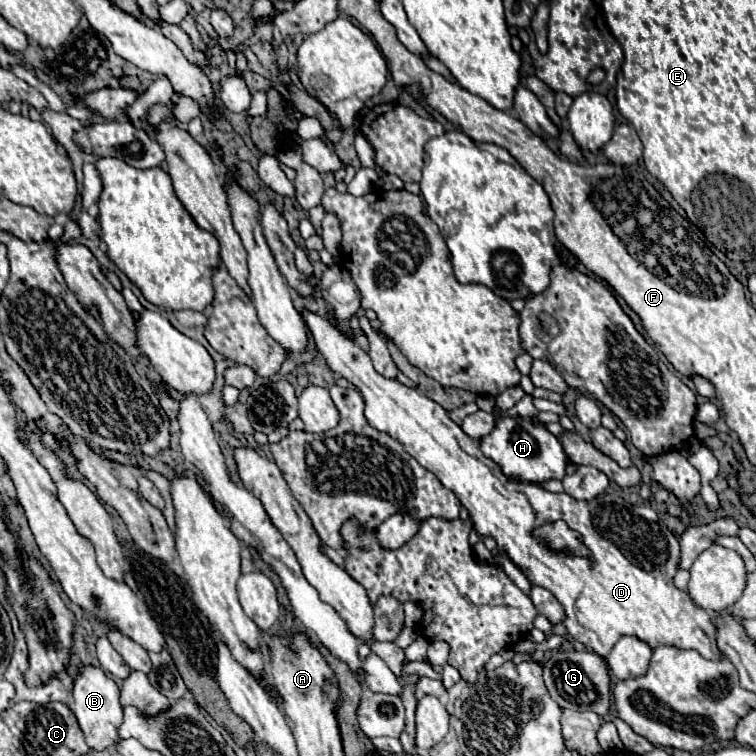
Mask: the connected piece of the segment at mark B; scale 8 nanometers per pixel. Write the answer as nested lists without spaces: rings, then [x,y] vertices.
[[[85,664],[79,668],[79,674],[73,680],[73,714],[79,720],[79,726],[87,738],[87,746],[93,750],[111,748],[117,742],[117,728],[123,722],[123,708],[119,704],[119,686],[113,678],[97,666]]]

